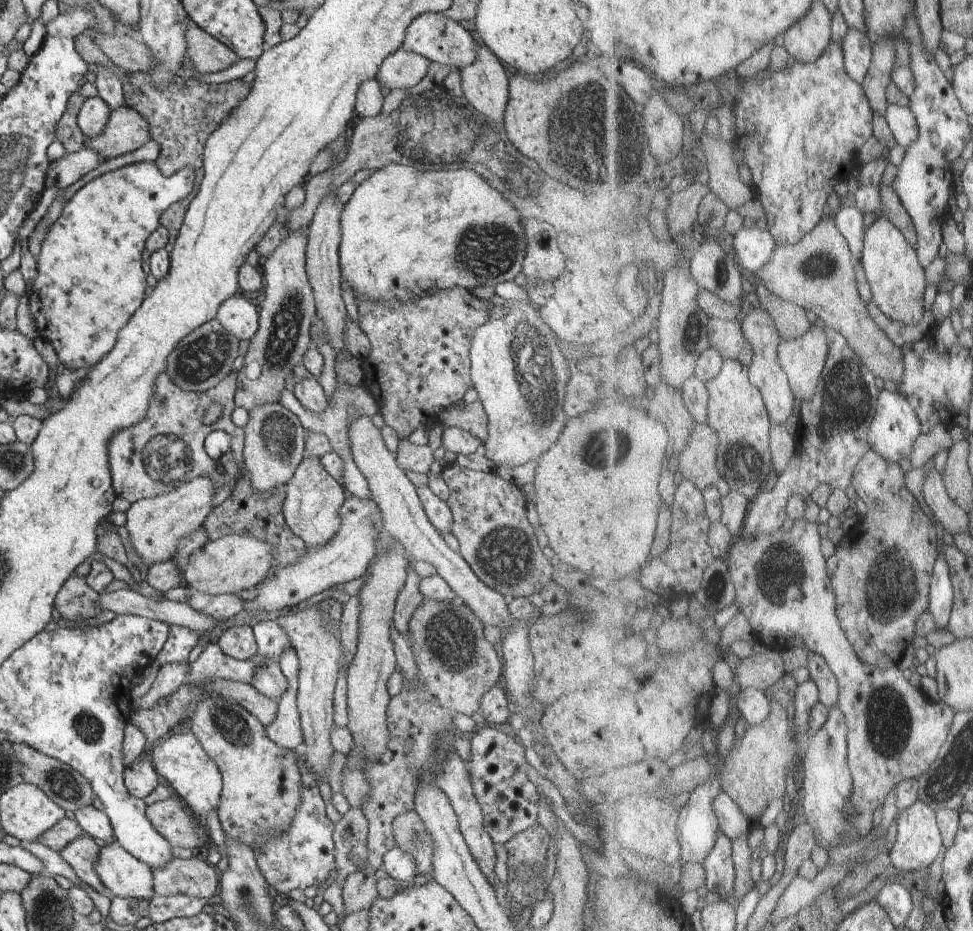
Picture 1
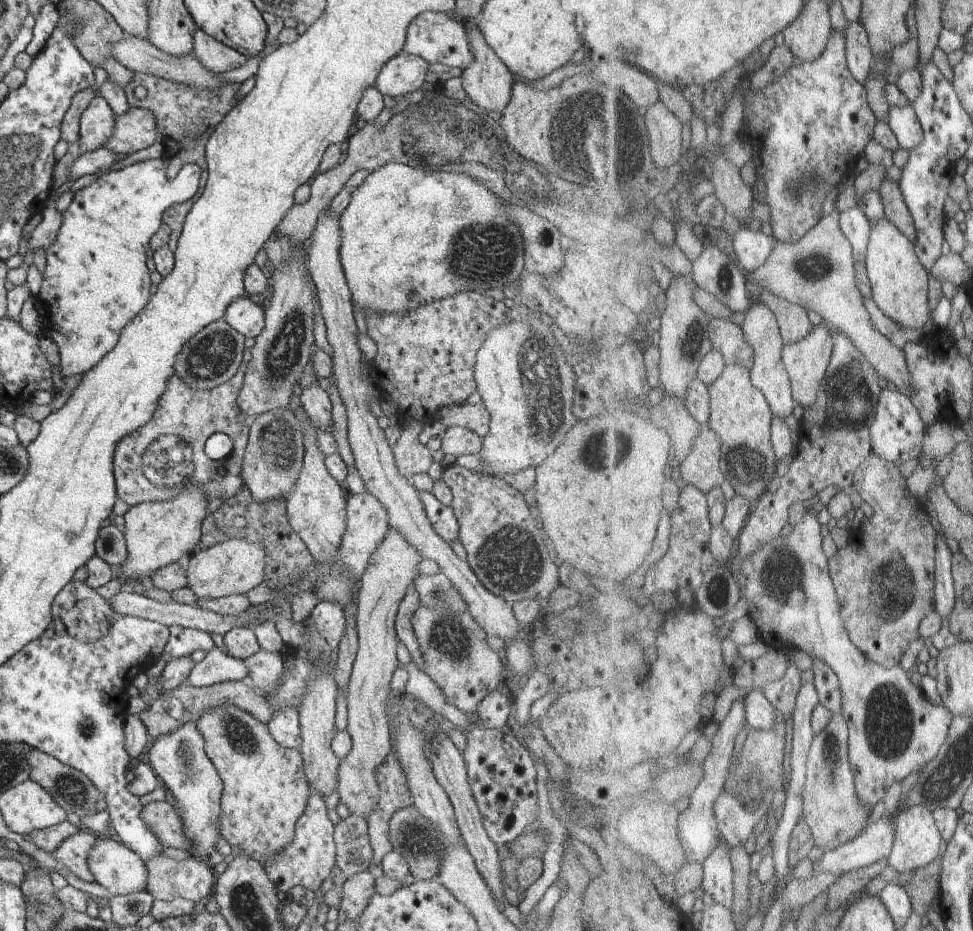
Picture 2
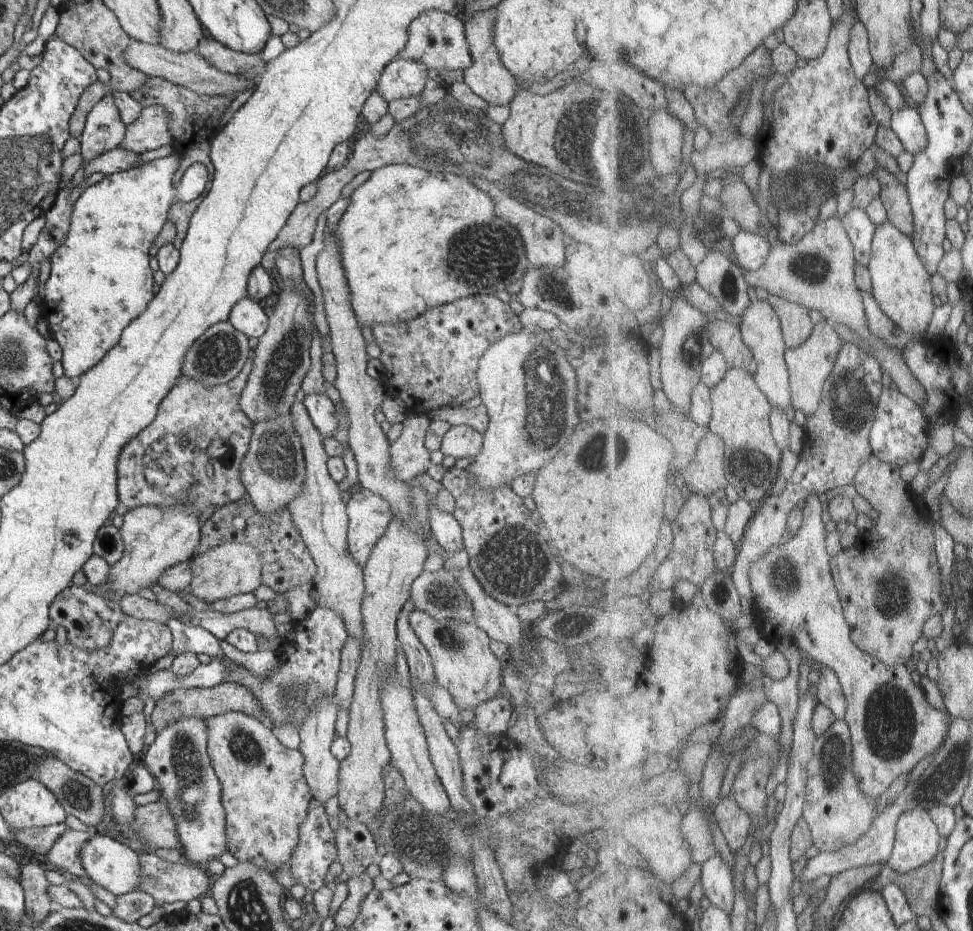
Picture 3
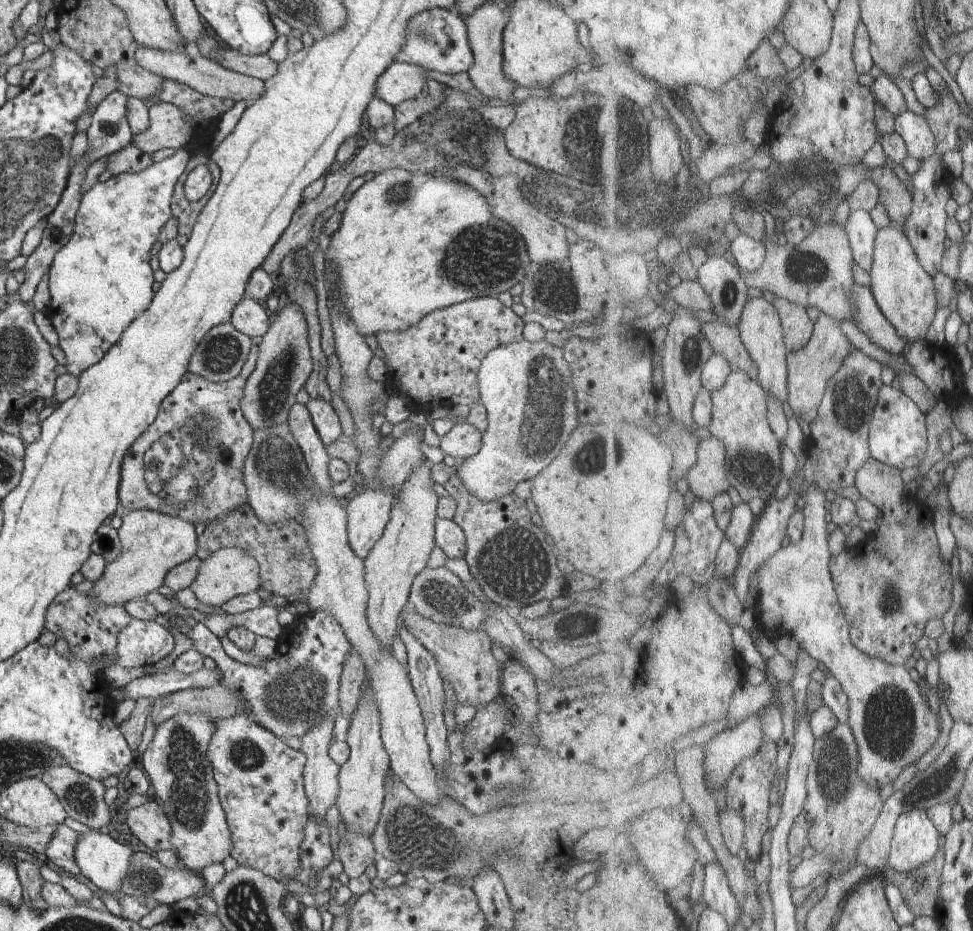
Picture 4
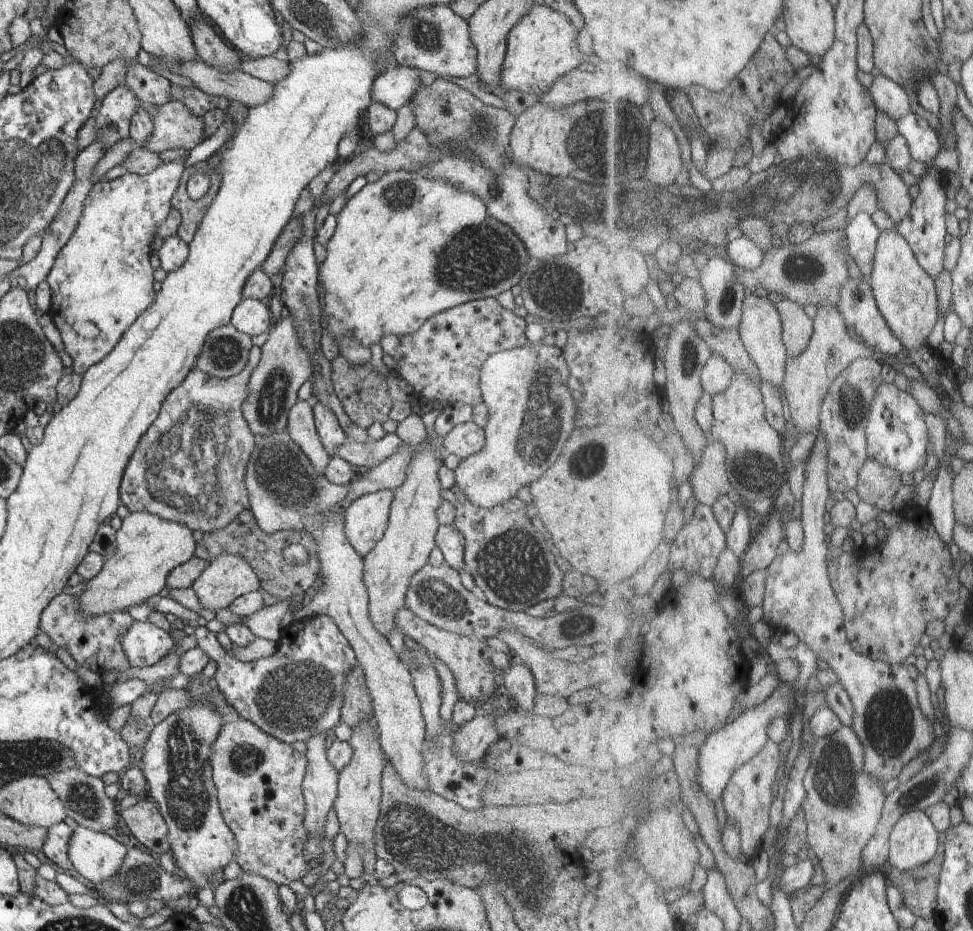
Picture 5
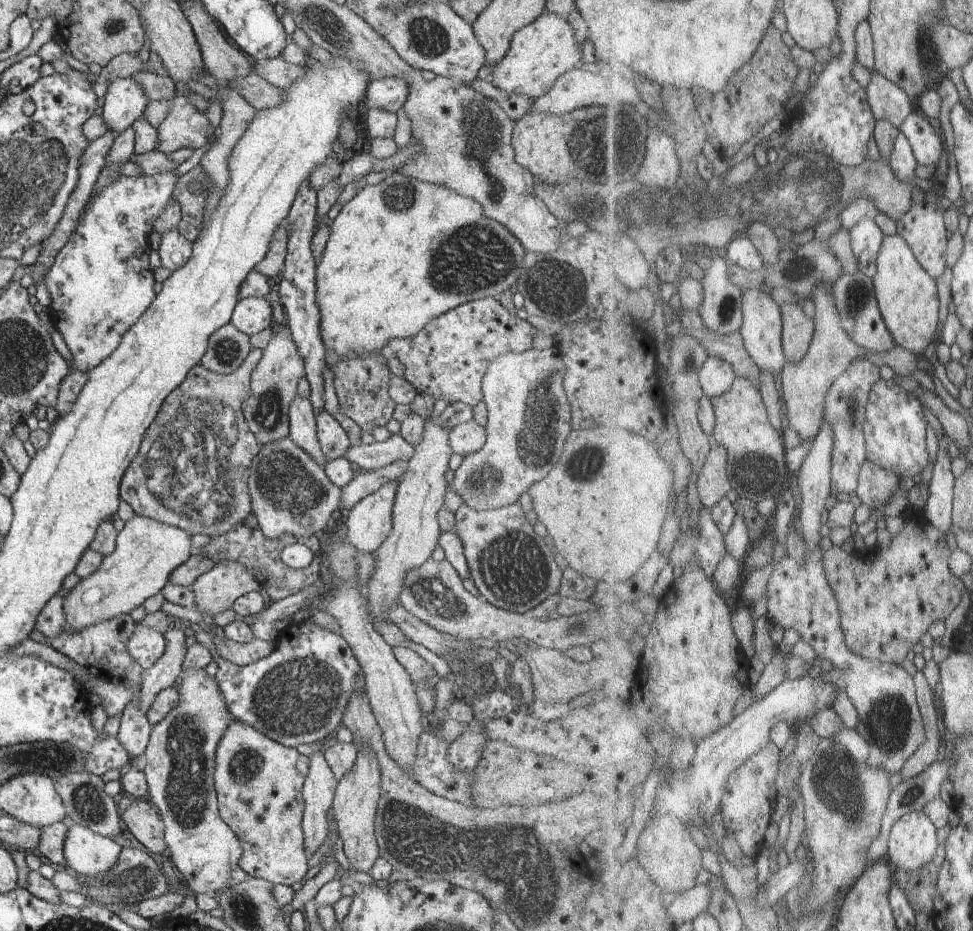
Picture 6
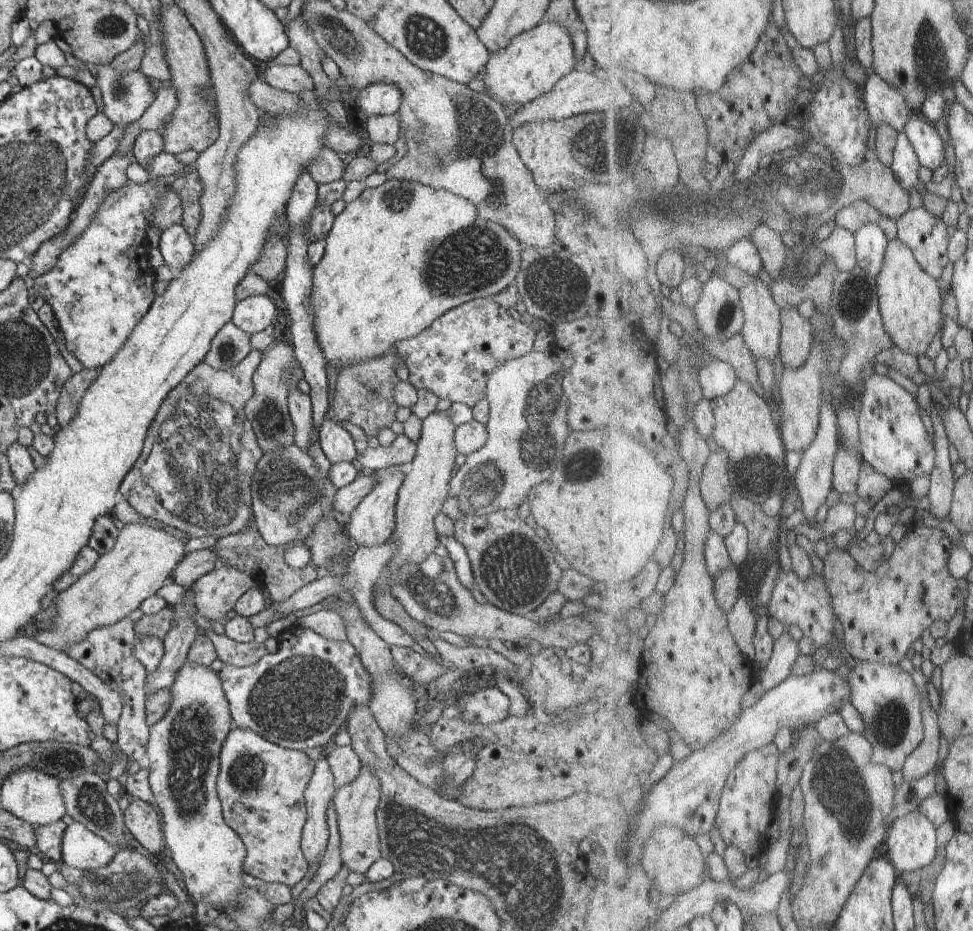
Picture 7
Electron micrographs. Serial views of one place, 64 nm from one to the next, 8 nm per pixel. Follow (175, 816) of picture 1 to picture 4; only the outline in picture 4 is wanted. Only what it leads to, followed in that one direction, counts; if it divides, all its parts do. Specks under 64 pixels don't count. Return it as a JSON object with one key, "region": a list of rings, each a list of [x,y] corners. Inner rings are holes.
{"region":[[[154,798],[139,807],[126,809],[126,822],[132,834],[152,852],[173,849],[169,818]]]}

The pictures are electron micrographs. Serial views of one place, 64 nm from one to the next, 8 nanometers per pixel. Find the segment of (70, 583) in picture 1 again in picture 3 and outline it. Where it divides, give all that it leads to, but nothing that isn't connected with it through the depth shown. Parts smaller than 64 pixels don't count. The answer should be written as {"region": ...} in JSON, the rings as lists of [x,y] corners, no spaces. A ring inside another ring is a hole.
{"region":[[[73,583],[54,600],[49,608],[50,629],[64,626],[68,641],[87,651],[107,647],[115,633],[115,628],[124,616],[126,616],[125,612],[117,603],[106,600],[88,586],[78,587]]]}

